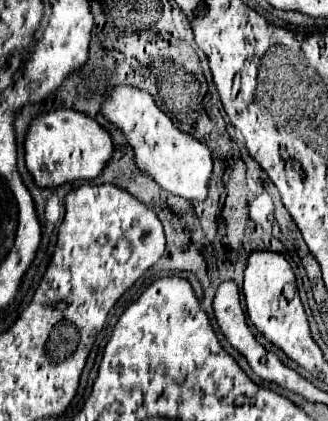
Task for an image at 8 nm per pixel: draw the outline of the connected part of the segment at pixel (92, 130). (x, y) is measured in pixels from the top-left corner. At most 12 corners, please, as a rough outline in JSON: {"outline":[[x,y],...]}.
{"outline":[[37,114],[23,146],[35,184],[91,180],[113,154],[93,118]]}

